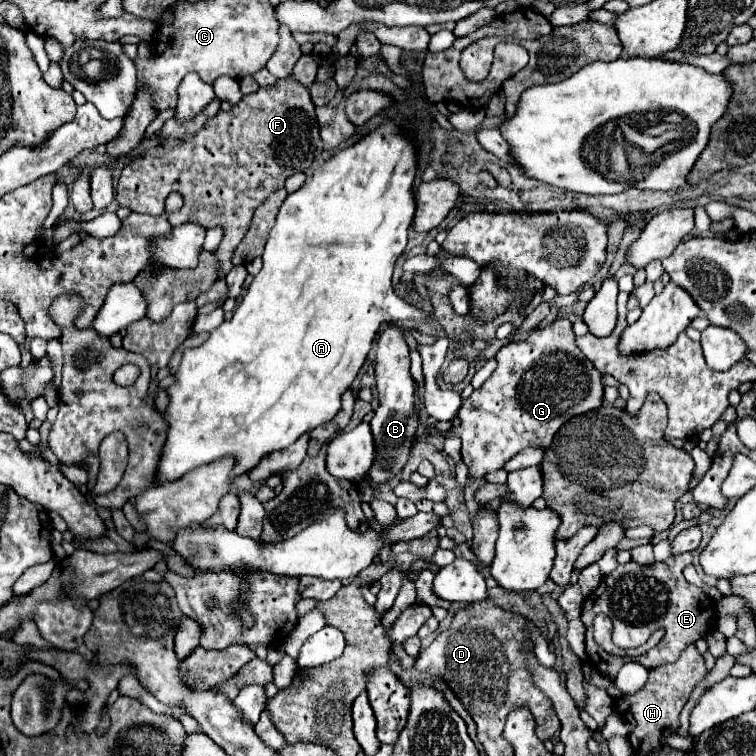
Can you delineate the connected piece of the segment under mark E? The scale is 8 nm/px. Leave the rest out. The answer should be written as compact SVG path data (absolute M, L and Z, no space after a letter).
M692 554L670 556L666 562L654 562L650 566L640 566L636 562L620 564L614 572L606 574L596 592L592 592L582 606L580 620L586 626L586 654L590 664L602 674L616 676L618 670L630 662L630 658L612 656L596 646L592 638L592 620L596 614L604 612L614 622L614 644L620 648L638 648L646 644L650 634L658 628L666 628L666 636L646 654L644 668L656 668L668 662L676 662L682 650L688 644L694 644L698 638L706 636L712 630L712 622L716 620L714 608L708 602L708 596L684 580L684 566L692 562Z

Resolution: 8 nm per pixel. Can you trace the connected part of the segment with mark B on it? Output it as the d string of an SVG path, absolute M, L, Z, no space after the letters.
M396 326L386 328L376 340L376 390L380 406L370 422L370 430L374 436L376 458L368 470L368 478L376 484L390 482L408 462L410 448L416 442L418 416L414 412L414 392L416 384L410 374L410 350L402 338L402 332Z

